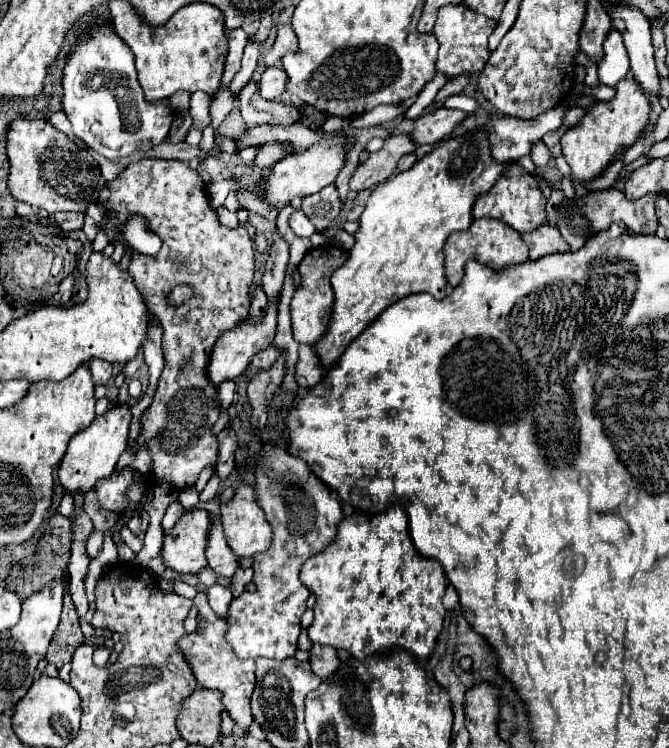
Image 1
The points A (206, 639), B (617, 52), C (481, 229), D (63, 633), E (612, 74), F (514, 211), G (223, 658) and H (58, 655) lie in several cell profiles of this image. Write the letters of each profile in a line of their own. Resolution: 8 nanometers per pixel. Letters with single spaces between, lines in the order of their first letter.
A G
B E
C
D H
F

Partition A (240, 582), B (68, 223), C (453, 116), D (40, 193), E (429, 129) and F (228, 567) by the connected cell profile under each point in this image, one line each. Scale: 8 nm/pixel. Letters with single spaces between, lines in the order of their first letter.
A
B
C E
D
F

